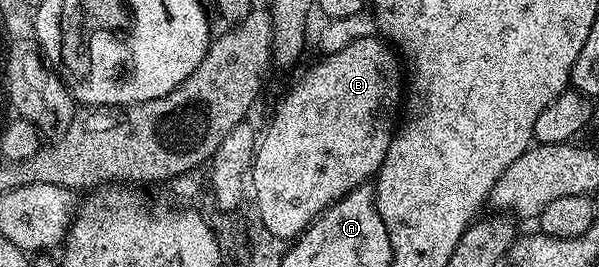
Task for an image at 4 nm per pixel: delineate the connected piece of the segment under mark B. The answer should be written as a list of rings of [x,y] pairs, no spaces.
[[[379,36],[358,39],[350,43],[350,47],[342,47],[342,51],[327,54],[320,60],[324,61],[318,62],[285,95],[268,131],[259,138],[256,155],[252,158],[250,193],[256,196],[259,224],[266,227],[271,237],[299,237],[322,210],[329,209],[339,197],[345,197],[350,190],[375,178],[386,159],[402,109],[402,65],[397,54]]]

